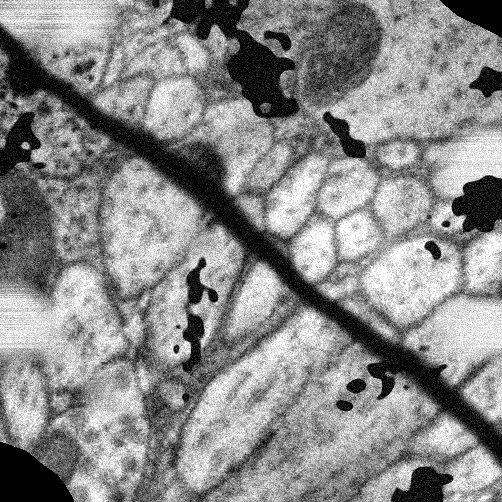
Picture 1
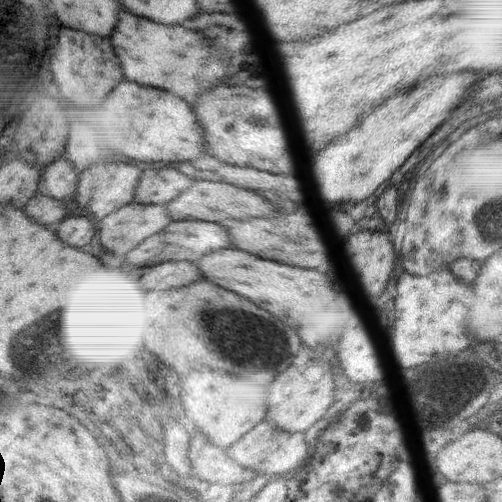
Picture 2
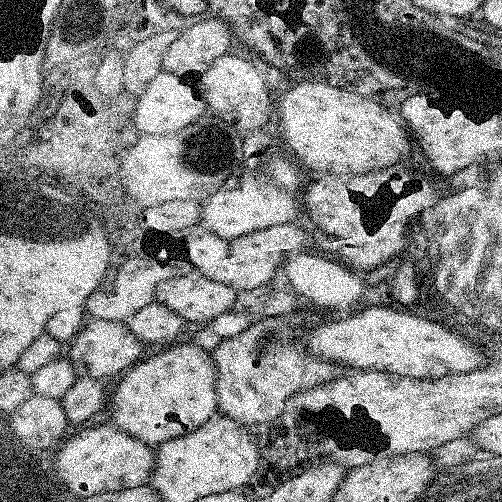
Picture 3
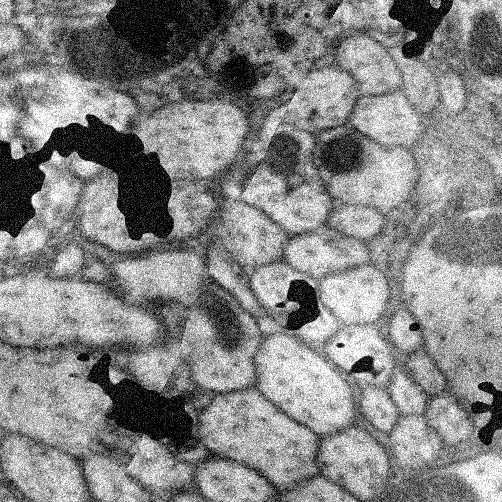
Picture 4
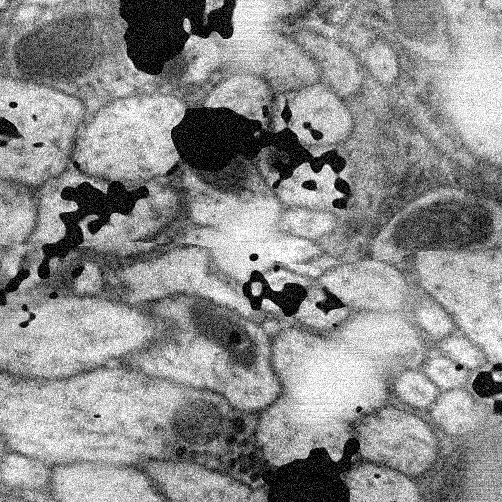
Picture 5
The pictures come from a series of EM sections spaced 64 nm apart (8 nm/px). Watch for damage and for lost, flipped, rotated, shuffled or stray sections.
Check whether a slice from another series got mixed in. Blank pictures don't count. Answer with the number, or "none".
none

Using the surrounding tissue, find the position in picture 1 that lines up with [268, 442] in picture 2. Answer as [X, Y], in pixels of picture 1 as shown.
[122, 112]

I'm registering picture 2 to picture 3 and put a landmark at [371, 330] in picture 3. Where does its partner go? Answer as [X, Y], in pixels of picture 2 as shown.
[353, 179]

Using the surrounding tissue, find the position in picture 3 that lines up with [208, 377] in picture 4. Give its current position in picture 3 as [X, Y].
[268, 408]

